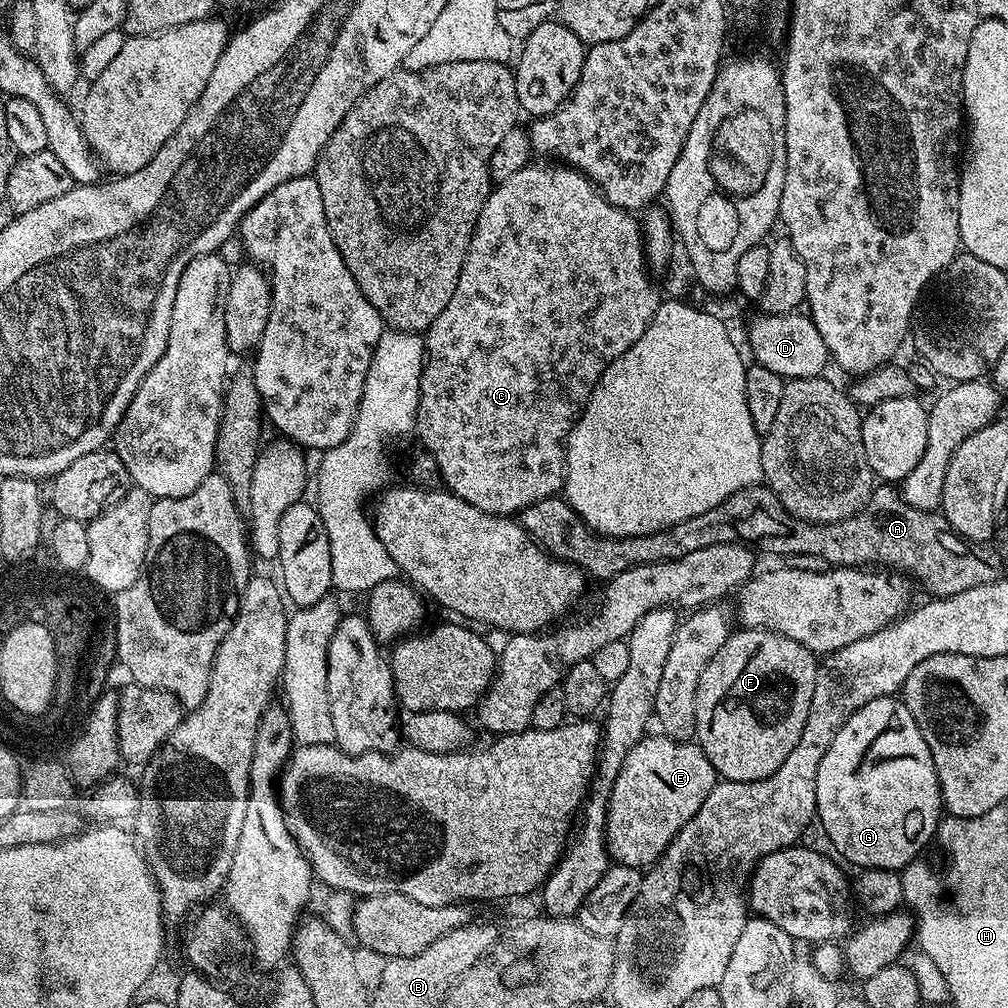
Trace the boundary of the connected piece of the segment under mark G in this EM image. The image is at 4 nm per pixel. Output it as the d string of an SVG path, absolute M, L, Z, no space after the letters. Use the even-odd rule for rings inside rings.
M883 696L866 702L834 734L830 750L826 750L818 765L816 820L836 847L835 855L845 856L860 870L903 870L921 855L920 851L931 840L933 843L937 839L943 812L938 770L934 770L930 746L926 746L926 738L922 738L922 730L918 730L918 722L914 722L903 699Z

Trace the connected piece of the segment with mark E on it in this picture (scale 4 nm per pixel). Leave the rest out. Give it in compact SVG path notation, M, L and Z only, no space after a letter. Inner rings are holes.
M646 734L626 754L626 762L622 762L622 770L618 770L618 778L614 782L614 790L608 803L608 821L604 827L604 838L608 842L608 855L615 863L625 864L631 868L647 869L656 863L670 846L670 842L698 814L698 806L706 802L706 794L718 782L714 766L710 766L710 758L695 742L671 740L663 734Z

